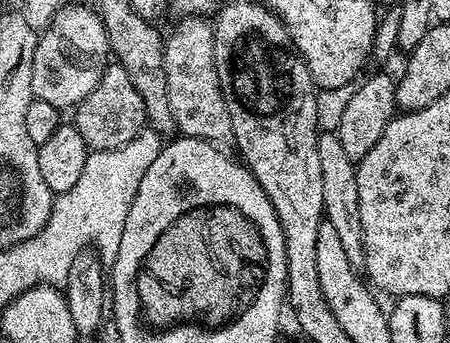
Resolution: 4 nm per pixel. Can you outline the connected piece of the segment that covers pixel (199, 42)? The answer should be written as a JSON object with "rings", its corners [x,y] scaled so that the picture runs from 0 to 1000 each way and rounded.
{"rings":[[[453,50],[400,55],[364,125],[369,233],[376,254],[376,309],[391,382],[416,402],[504,420],[518,408],[516,350],[489,262],[478,181],[476,79]]]}

